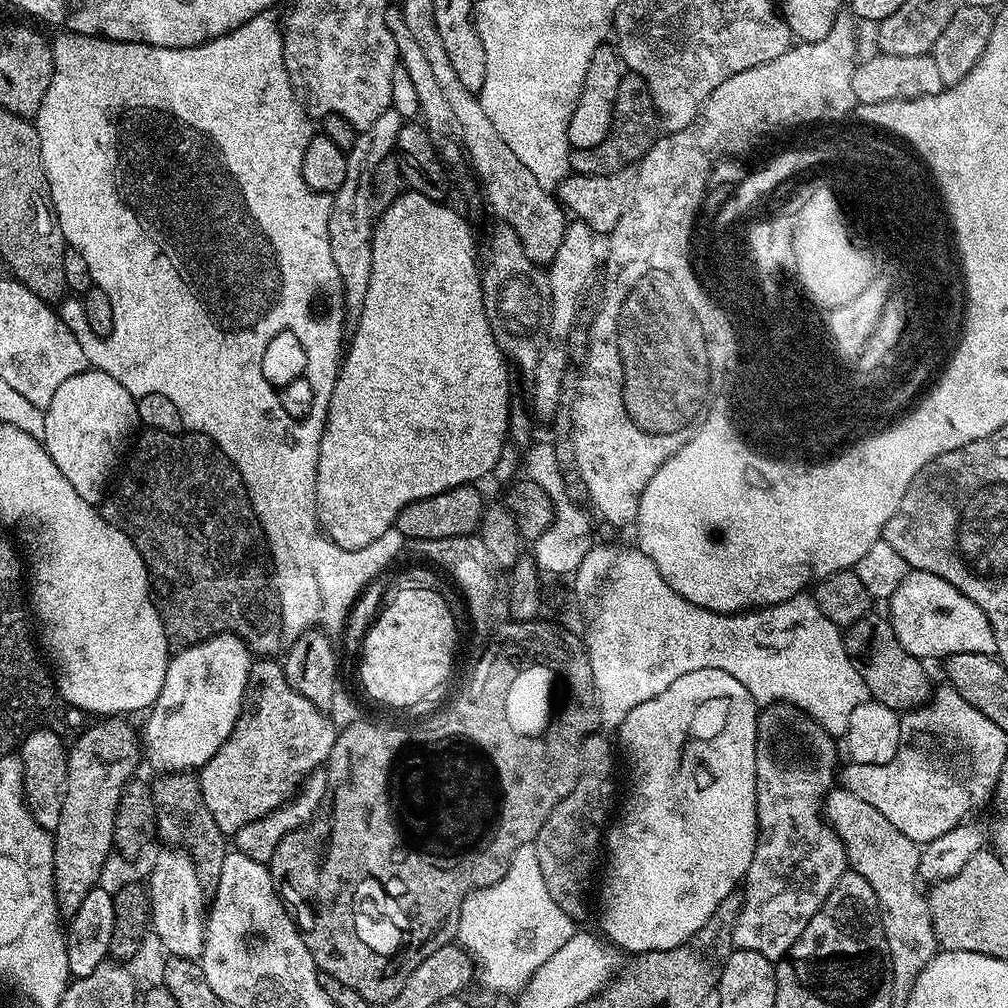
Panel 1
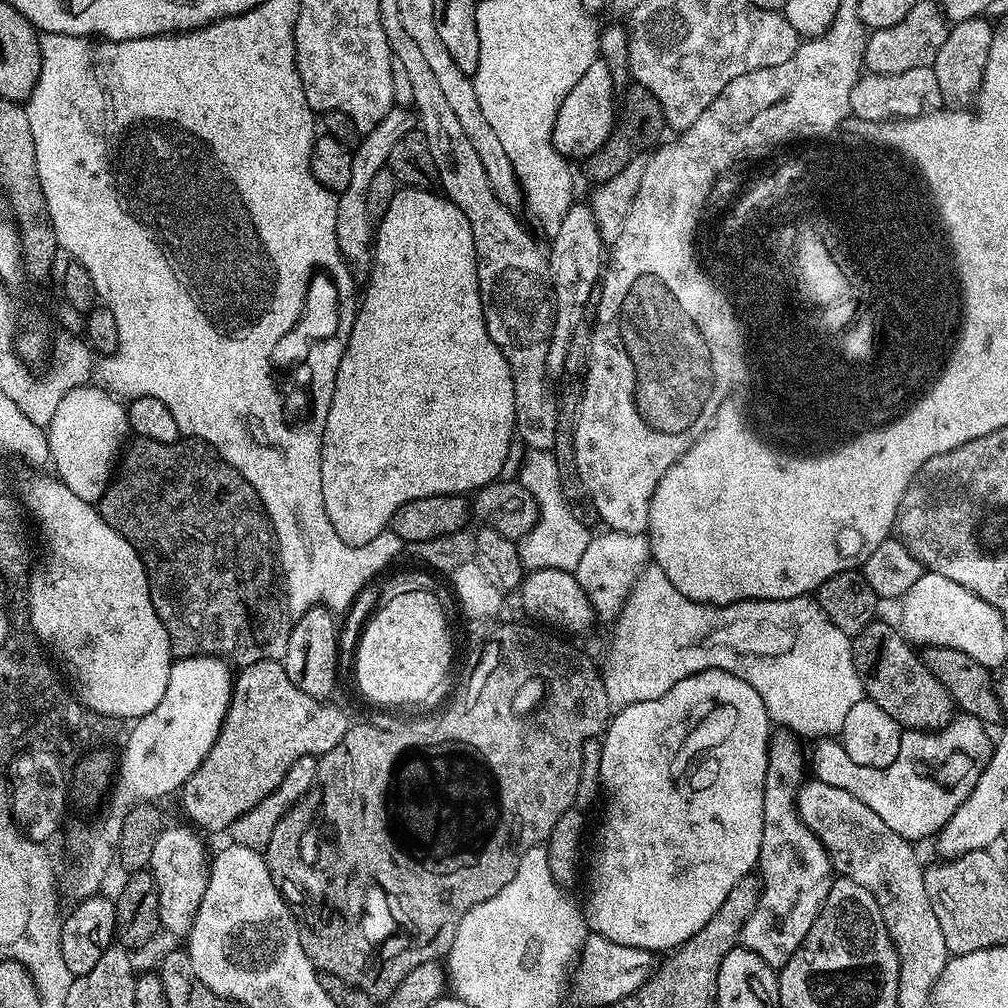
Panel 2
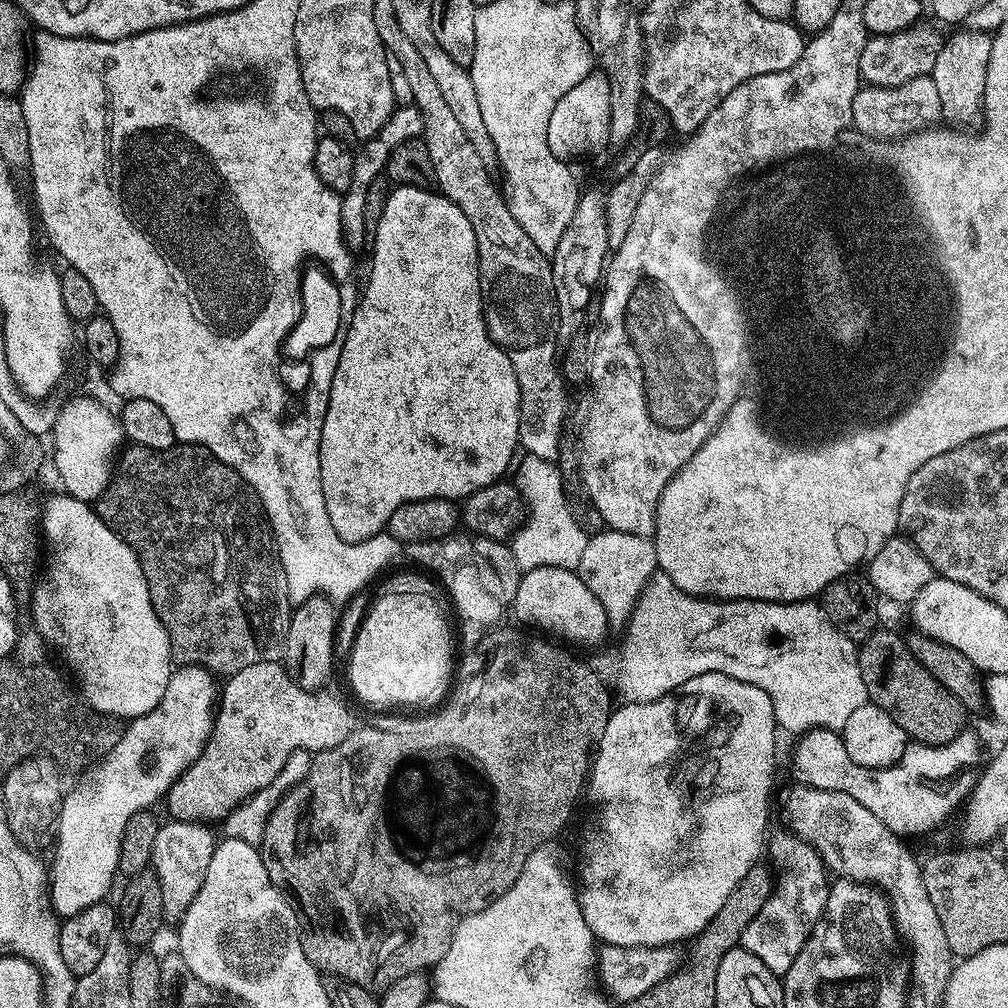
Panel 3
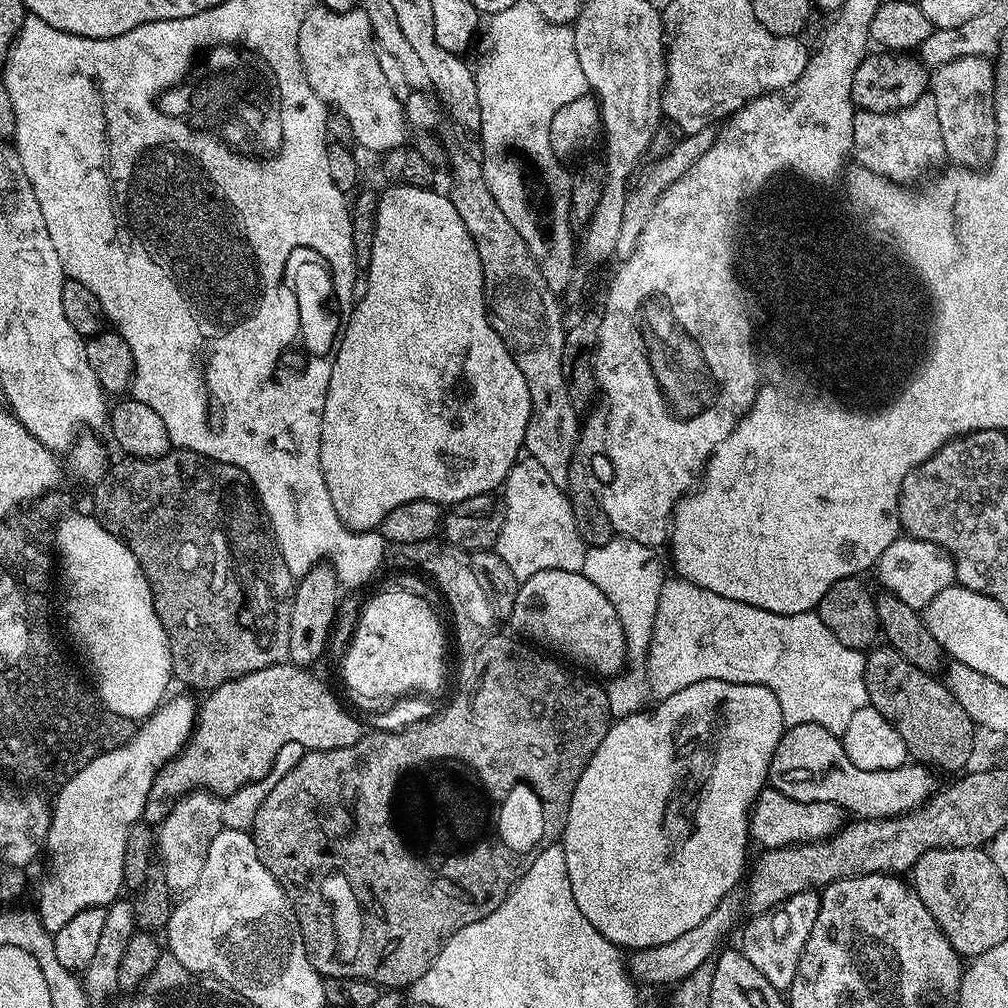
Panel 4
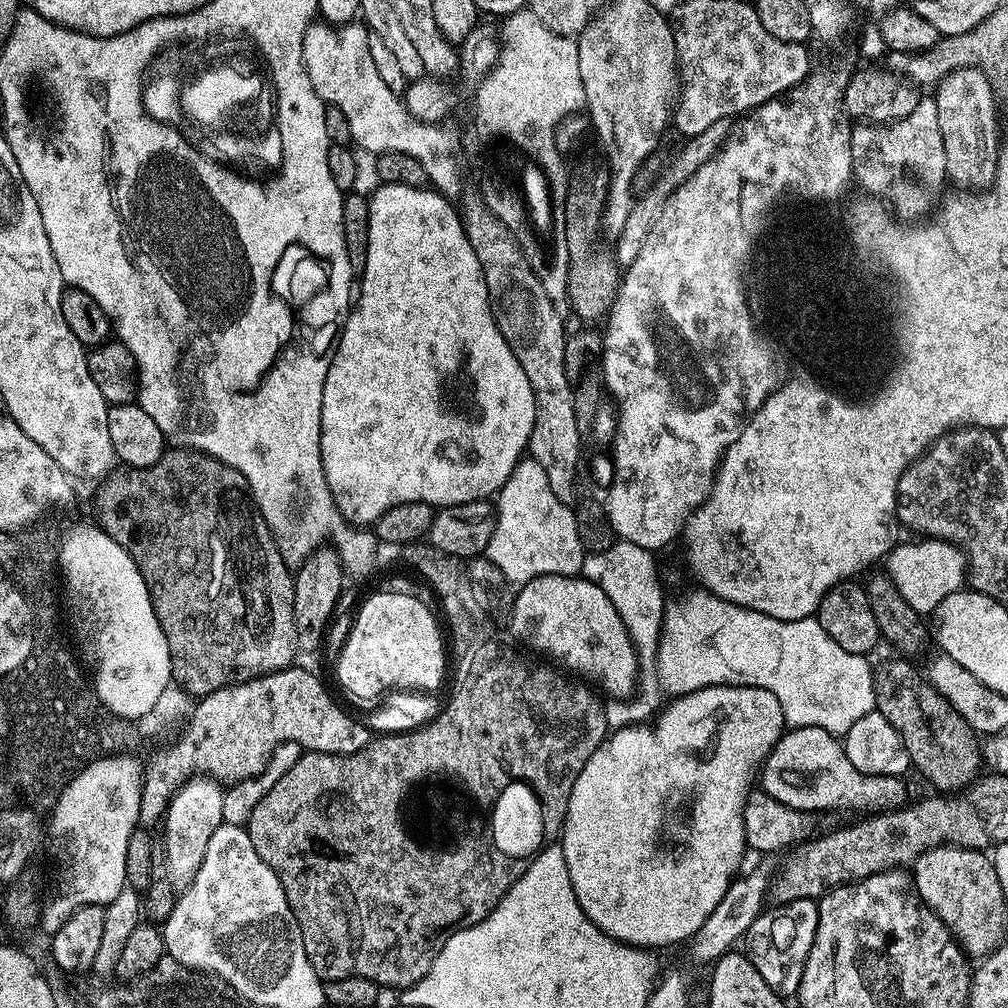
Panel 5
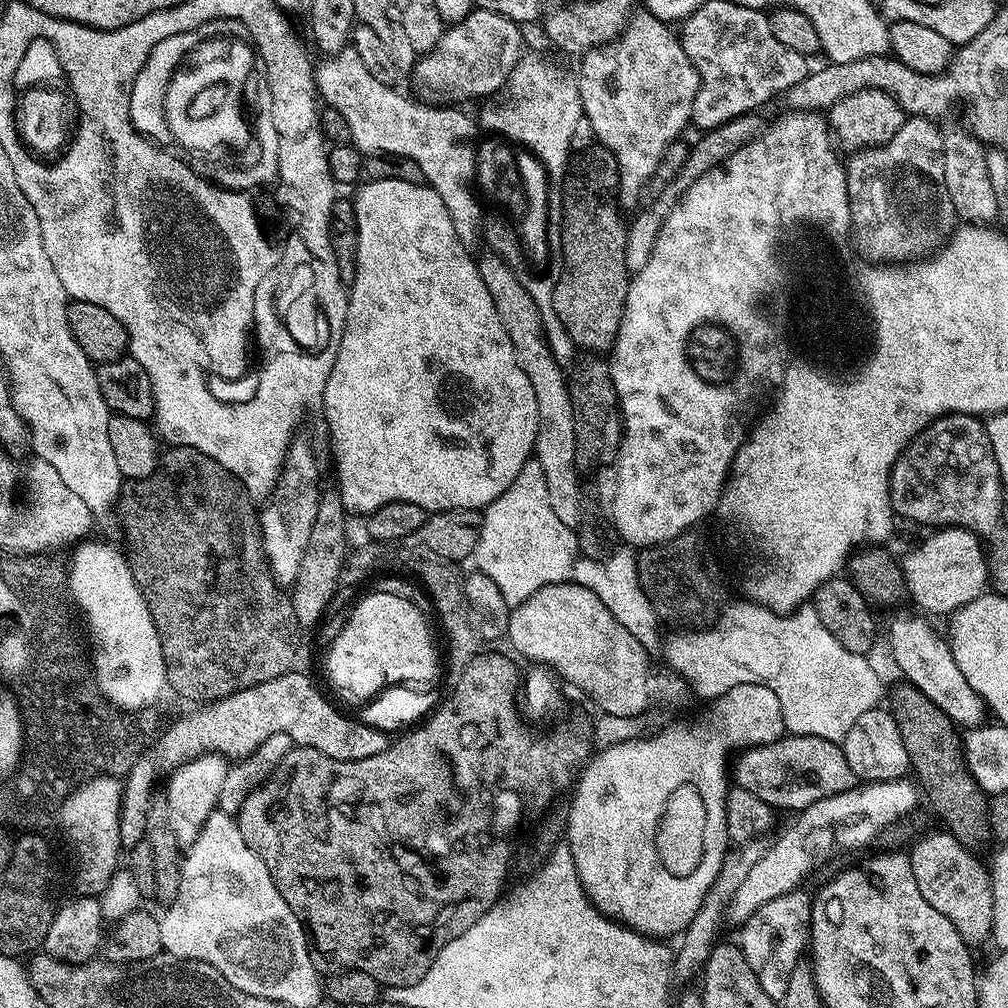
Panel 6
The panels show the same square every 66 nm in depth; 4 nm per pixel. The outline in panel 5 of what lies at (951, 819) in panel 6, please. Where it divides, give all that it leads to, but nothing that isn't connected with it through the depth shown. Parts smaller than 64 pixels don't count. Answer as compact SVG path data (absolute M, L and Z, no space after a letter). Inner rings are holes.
M892 660L889 664L884 664L881 668L877 667L874 672L874 679L876 682L876 706L875 711L882 714L882 718L886 718L886 722L890 722L890 726L894 726L894 730L898 730L898 738L902 738L902 746L906 746L906 754L910 754L912 759L912 768L915 771L920 771L930 783L933 784L935 791L940 794L956 794L961 790L967 789L969 785L977 779L978 773L976 771L982 768L982 750L978 745L977 733L972 731L972 728L966 722L966 718L962 718L956 710L936 690L932 684L928 683L927 679L916 670L912 664L907 664L904 660Z

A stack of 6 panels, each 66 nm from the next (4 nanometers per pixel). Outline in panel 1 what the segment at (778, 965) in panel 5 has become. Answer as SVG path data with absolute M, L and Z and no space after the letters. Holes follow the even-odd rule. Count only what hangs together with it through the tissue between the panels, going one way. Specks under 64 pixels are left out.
M780 712L776 716L776 720L765 719L761 723L760 736L756 739L756 821L758 822L760 835L756 841L754 858L750 862L750 866L746 870L742 881L740 913L738 914L738 922L734 926L734 934L732 935L732 943L736 948L754 950L758 954L765 956L767 960L773 962L785 959L788 951L794 946L794 942L798 942L798 934L802 934L802 930L806 930L806 922L810 922L810 918L814 918L814 914L818 914L822 902L826 902L830 890L834 890L838 878L842 878L848 868L848 855L844 849L844 843L840 840L840 835L832 829L832 825L822 815L822 809L826 804L825 797L832 791L838 780L836 744L837 741L833 737L829 736L827 732L803 714L796 714L796 717L791 720L786 713Z

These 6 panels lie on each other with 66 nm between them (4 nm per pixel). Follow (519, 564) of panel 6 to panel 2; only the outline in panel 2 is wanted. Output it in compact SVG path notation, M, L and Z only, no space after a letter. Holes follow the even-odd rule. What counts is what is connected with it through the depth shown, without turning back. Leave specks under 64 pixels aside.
M528 448L525 453L524 461L520 464L518 480L525 487L534 490L535 495L539 497L540 513L537 524L519 541L520 560L528 570L545 568L575 573L590 539L589 525L574 518L568 500L561 495L558 462L555 461L553 453L546 448Z

